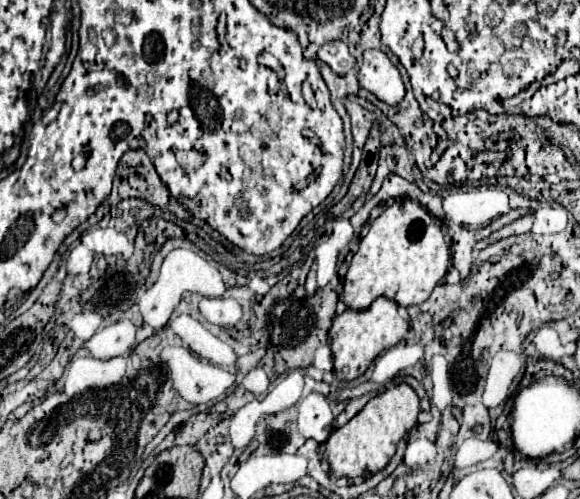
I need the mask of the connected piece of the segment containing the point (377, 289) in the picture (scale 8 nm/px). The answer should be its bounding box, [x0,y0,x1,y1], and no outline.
[344,200,450,310]

